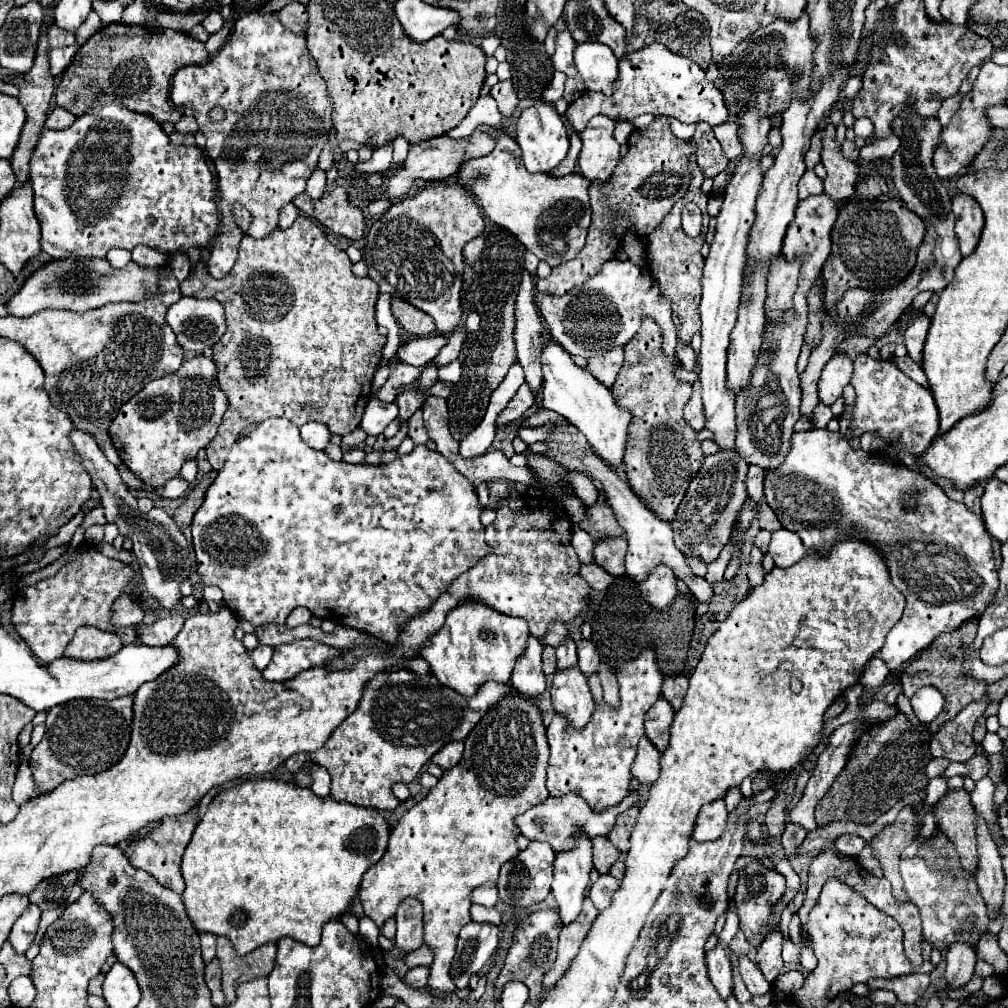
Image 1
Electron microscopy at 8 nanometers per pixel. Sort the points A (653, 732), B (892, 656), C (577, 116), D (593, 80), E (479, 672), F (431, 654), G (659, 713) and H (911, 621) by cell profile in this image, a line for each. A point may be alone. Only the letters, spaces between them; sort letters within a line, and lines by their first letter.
A G
B H
C
D
E F

